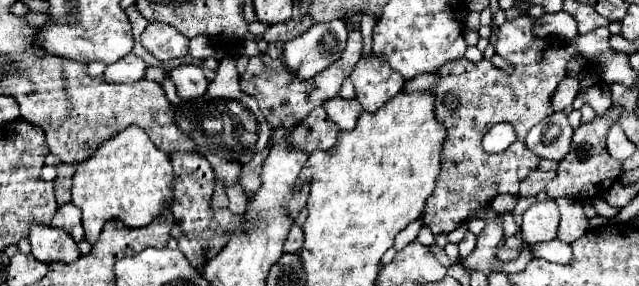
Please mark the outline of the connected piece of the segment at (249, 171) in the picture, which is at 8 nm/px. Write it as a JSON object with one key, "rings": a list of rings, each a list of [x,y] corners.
{"rings":[[[264,148],[260,154],[256,154],[248,164],[242,164],[242,172],[240,172],[238,184],[242,186],[246,198],[252,198],[258,192],[258,186],[260,186],[260,166],[262,166],[266,154],[268,154],[268,148]]]}

